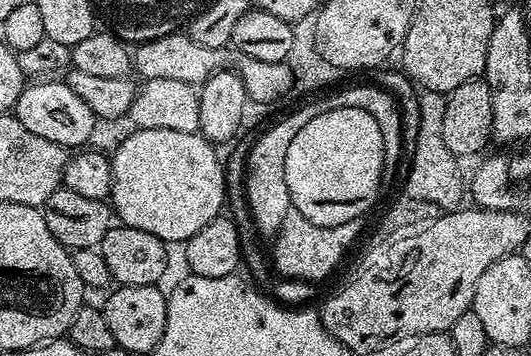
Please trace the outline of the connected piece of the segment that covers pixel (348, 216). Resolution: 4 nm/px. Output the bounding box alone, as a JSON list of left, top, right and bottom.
[285,107,387,227]

